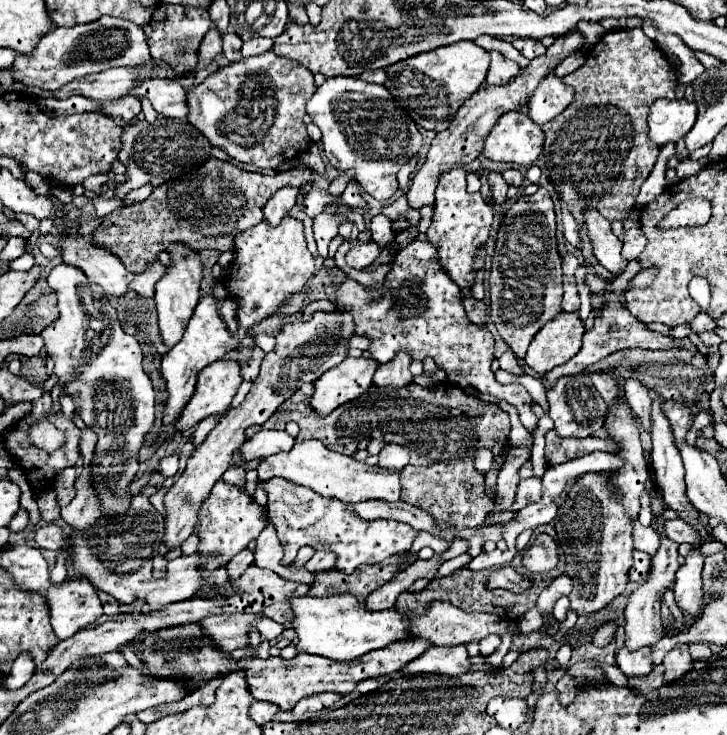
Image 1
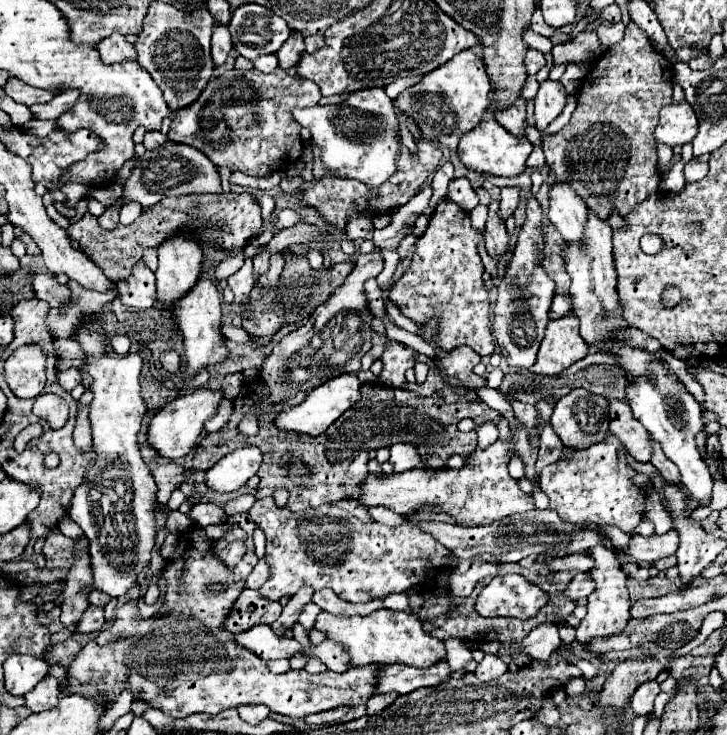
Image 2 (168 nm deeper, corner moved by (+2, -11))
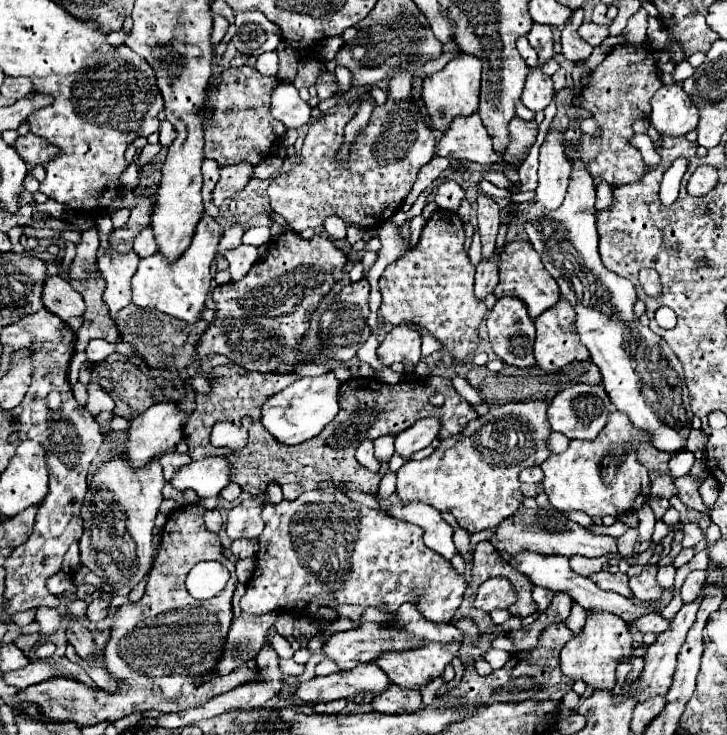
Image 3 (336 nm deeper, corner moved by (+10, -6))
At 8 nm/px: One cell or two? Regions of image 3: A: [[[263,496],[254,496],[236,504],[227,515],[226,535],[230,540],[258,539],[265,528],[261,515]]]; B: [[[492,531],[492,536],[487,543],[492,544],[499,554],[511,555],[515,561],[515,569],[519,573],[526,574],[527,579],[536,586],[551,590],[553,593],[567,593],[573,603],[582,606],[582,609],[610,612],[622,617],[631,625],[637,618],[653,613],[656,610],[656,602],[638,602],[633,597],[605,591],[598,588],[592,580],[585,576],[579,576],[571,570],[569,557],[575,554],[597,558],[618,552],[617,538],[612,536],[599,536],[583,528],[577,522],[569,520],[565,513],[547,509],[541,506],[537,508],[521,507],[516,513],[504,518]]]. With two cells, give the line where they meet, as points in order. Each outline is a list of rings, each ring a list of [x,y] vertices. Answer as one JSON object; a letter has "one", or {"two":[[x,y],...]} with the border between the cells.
{"A":"one","B":{"two":[[512,556],[521,550],[532,550],[536,553],[558,554],[568,557]]}}

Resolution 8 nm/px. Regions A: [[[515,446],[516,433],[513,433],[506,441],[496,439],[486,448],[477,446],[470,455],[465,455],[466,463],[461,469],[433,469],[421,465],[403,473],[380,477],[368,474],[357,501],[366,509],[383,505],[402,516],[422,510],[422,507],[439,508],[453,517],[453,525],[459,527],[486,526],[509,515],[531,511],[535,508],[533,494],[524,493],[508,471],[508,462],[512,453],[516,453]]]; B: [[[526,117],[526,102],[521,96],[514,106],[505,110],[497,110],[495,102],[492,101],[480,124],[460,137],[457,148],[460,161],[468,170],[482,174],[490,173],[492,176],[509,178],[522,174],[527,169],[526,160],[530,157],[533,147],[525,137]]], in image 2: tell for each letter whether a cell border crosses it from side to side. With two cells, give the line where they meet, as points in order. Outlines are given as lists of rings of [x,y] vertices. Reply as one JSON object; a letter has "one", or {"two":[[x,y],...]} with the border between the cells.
{"A":"one","B":{"two":[[488,111],[511,134],[524,136]]}}

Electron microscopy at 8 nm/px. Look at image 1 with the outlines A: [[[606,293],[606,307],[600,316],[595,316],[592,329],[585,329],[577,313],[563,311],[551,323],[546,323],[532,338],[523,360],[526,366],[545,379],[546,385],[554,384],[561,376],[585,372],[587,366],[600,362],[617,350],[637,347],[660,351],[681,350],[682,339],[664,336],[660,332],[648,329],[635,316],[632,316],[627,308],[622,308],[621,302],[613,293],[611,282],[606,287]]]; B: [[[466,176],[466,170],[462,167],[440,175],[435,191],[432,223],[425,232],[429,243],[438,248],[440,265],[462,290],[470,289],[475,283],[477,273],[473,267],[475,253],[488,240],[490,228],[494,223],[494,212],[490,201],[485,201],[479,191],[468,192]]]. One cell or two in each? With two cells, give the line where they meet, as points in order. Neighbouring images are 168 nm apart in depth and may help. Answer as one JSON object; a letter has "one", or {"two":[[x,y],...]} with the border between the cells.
{"A":{"two":[[585,329],[579,349],[574,355],[542,376]]},"B":"one"}

